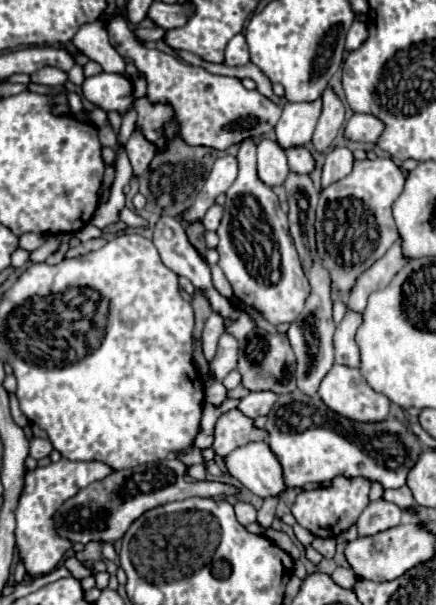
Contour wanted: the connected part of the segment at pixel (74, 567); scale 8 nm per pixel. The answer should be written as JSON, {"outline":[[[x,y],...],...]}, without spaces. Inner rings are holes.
{"outline":[[[68,557],[68,559],[64,561],[64,565],[66,565],[66,569],[68,569],[76,579],[84,579],[84,577],[90,577],[90,575],[92,575],[92,571],[90,571],[88,567],[80,565],[78,561],[74,561],[74,557]]]}

